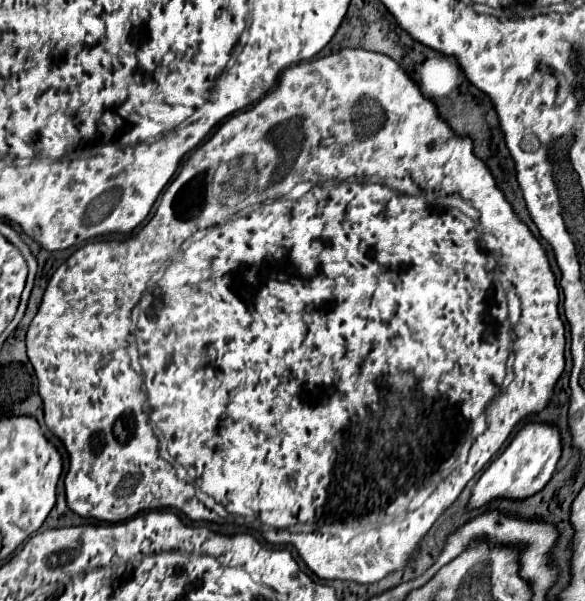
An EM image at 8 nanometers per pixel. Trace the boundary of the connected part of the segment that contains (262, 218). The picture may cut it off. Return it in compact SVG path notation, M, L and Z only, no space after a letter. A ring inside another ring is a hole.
M342 49L342 51L340 51L340 53L336 53L336 55L328 55L328 57L322 57L322 59L312 59L312 61L304 61L304 63L300 63L300 65L294 65L294 67L288 67L288 69L286 69L286 71L284 71L284 73L282 73L282 77L280 77L280 81L278 81L278 85L276 85L276 89L272 89L272 91L270 91L270 93L268 93L268 95L266 95L266 97L264 97L264 99L260 99L260 101L258 101L258 103L256 103L256 105L254 105L254 107L252 107L252 109L246 109L246 111L240 111L240 113L236 113L236 115L232 115L232 117L230 117L230 119L226 119L226 121L224 121L224 123L222 123L222 125L220 125L220 127L218 127L218 129L216 129L216 133L214 133L214 135L212 135L212 137L210 137L210 139L208 139L208 141L206 141L206 143L204 143L204 145L200 145L200 147L198 147L198 149L194 149L194 151L192 151L192 153L190 153L190 157L188 157L188 159L186 159L186 163L184 163L184 165L182 165L182 169L180 169L180 173L178 173L178 175L176 175L176 179L174 179L174 181L172 181L172 183L170 183L170 185L168 185L168 189L166 189L166 191L164 191L164 195L162 195L162 197L160 197L160 203L158 203L158 207L156 207L156 213L154 213L154 217L152 217L152 219L150 219L150 221L148 221L148 223L146 223L146 225L144 225L144 227L142 227L142 229L140 229L140 231L138 231L138 233L134 233L134 235L130 235L130 237L126 237L126 239L122 239L122 241L92 241L92 243L86 243L86 245L84 245L84 247L80 247L80 249L78 249L78 251L76 251L76 253L74 253L74 255L72 255L72 257L70 257L70 259L68 259L68 261L64 261L64 263L62 263L62 265L60 265L60 267L58 267L58 269L56 269L56 273L54 273L54 275L52 275L52 279L50 279L50 281L48 281L48 287L46 287L46 291L44 291L44 299L42 299L42 303L40 303L40 309L38 309L38 313L36 313L36 317L34 317L34 319L32 319L32 323L30 323L30 327L28 327L28 333L26 333L26 345L28 345L28 357L30 357L30 361L32 361L32 367L34 367L34 371L36 371L36 377L38 377L38 383L40 383L40 385L38 385L38 391L40 391L40 397L42 397L42 401L44 401L44 419L46 419L46 425L48 425L48 427L50 427L50 429L52 429L52 431L54 431L54 433L56 433L56 437L60 437L60 439L62 439L62 443L64 443L64 445L66 445L66 451L68 451L68 453L70 453L70 471L68 471L68 473L66 473L66 479L64 479L64 487L66 487L66 501L68 501L68 507L70 507L70 509L72 509L72 511L74 511L74 513L78 513L78 515L80 515L80 517L94 517L94 519L98 519L98 521L110 521L110 523L118 523L118 521L126 521L126 519L130 519L130 517L134 517L134 515L138 515L138 513L140 513L140 511L154 511L154 509L168 509L168 507L172 507L172 509L180 509L180 511L182 511L182 513L186 513L186 515L188 515L188 517L190 517L190 519L194 519L194 521L216 521L216 523L218 523L218 521L220 521L220 517L218 517L218 515L216 515L216 513L214 513L214 511L212 511L212 509L208 509L208 507L206 507L206 505L204 505L204 503L202 503L202 501L200 501L200 499L198 499L198 497L196 497L196 493L194 493L194 485L188 485L188 483L186 483L186 481L182 481L182 479L178 479L178 477L176 477L176 473L174 473L174 469L172 469L172 467L170 467L170 463L168 463L168 461L164 461L164 459L162 459L162 457L160 457L160 455L158 455L158 453L160 453L160 443L158 443L158 439L156 439L156 437L154 437L154 431L152 431L152 427L150 427L150 423L148 423L148 409L150 409L150 419L154 419L154 421L156 421L156 423L158 423L158 427L160 427L160 429L162 429L162 433L164 433L164 437L166 437L166 439L168 439L168 451L170 451L170 455L172 455L172 457L174 457L174 459L176 459L176 461L178 461L178 463L182 463L182 465L184 465L184 467L186 467L186 471L188 471L188 475L190 475L190 479L192 479L192 481L194 481L194 483L196 483L196 485L198 485L198 487L200 487L200 489L202 489L202 491L206 491L206 493L208 493L208 495L212 495L212 497L214 497L214 499L216 499L216 501L218 501L218 503L220 503L220 505L224 505L224 507L226 507L226 509L228 509L228 513L232 513L232 515L233 515L233 522L234 522L234 523L235 523L235 524L236 524L236 525L237 525L237 526L246 526L246 525L247 525L247 524L254 524L254 523L255 523L255 517L260 517L260 519L262 519L262 523L266 523L266 525L274 525L274 527L276 527L276 529L286 529L286 533L290 533L290 539L292 539L292 545L294 545L294 547L296 547L296 549L298 549L298 553L300 553L300 557L302 557L302 559L304 559L304 563L306 563L306 565L308 565L308 567L310 567L310 569L312 569L312 571L314 571L314 573L316 573L316 575L318 575L318 577L322 577L322 579L348 579L348 581L358 581L358 583L374 583L374 581L378 581L378 579L382 579L382 577L386 577L386 575L388 575L388 573L392 573L392 571L396 571L396 569L402 569L402 567L404 567L404 563L406 563L406 561L408 561L408 555L410 555L410 553L412 553L412 551L414 551L414 549L416 549L416 547L418 547L418 541L420 541L420 539L422 539L422 537L424 537L424 535L426 535L426 531L428 531L428 529L430 529L430 527L432 527L432 523L434 523L434 521L436 521L436 519L438 519L438 517L440 517L440 513L442 513L442 509L446 509L446 507L448 507L448 505L450 505L450 503L454 503L454 501L456 501L456 497L458 497L458 495L460 495L460 491L462 491L462 489L464 489L464 485L466 485L466 483L468 483L468 481L470 481L470 479L472 479L472 477L474 477L474 475L476 475L476 473L478 473L478 471L480 471L480 469L482 469L482 467L484 467L484 465L486 465L486 463L488 463L488 461L490 461L490 459L492 459L492 455L494 455L494 453L496 453L496 451L498 451L498 449L500 449L500 447L502 447L502 445L504 445L504 441L506 441L506 439L508 439L508 435L510 435L510 433L512 433L512 429L514 429L514 427L516 427L516 425L518 425L518 423L520 423L520 421L522 421L522 419L526 419L526 417L532 417L532 415L536 415L536 413L538 413L538 411L542 411L542 409L544 409L544 407L546 407L546 393L548 393L548 397L552 397L552 391L554 391L554 385L556 385L556 381L558 381L558 377L560 377L560 375L562 375L562 371L564 371L564 348L565 348L565 342L566 342L566 340L565 340L565 327L564 327L564 323L563 323L563 322L562 322L562 321L560 321L560 315L558 315L558 287L556 287L556 279L554 279L554 273L548 273L548 269L550 269L550 265L548 265L548 257L546 257L546 251L544 251L544 249L542 249L542 245L540 245L540 243L538 243L538 239L536 239L536 237L532 237L532 233L530 233L530 229L528 229L528 227L527 227L527 226L526 226L526 225L525 225L525 224L524 224L524 223L522 223L522 221L520 221L520 219L518 219L518 217L516 217L516 215L514 215L514 211L512 211L512 207L510 207L510 203L508 203L508 201L506 201L506 199L504 199L504 193L502 193L502 191L500 191L500 189L498 189L498 187L496 187L496 183L494 183L494 177L492 177L492 173L490 173L490 171L488 171L488 167L486 167L486 165L484 165L484 163L482 163L482 161L480 161L480 159L478 159L478 157L476 157L476 155L474 155L474 153L472 153L472 139L468 139L468 137L456 137L456 135L454 135L454 133L452 133L452 131L450 131L450 127L448 127L448 125L446 125L446 123L444 123L444 121L442 121L442 119L440 119L440 117L438 117L438 113L436 113L436 107L434 107L434 103L432 103L432 101L430 101L430 99L426 99L426 97L424 97L424 95L422 95L422 93L420 93L420 89L418 89L418 85L416 85L416 83L414 83L414 81L412 81L412 79L410 79L410 77L408 77L408 75L406 75L406 73L404 73L404 71L402 71L402 69L400 69L400 65L398 65L398 63L394 63L394 61L392 61L392 59L390 59L390 57L386 57L386 55L380 55L380 53L372 53L372 51L364 51L364 49ZM242 155L254 155L254 157L262 157L262 159L264 159L264 167L262 167L262 165L260 165L260 167L258 167L258 165L256 165L256 169L250 169L250 161L242 161L242 165L224 165L224 163L232 163L232 159L236 159L236 157L242 157ZM368 175L376 175L376 177L390 177L390 175L394 175L394 177L398 177L398 179L404 179L404 177L410 177L410 179L412 179L412 181L414 181L414 183L416 183L416 185L418 185L418 187L420 187L420 191L421 191L421 192L422 192L422 193L420 193L420 195L416 195L416 197L408 197L408 195L396 195L396 193L394 193L394 191L390 191L390 189L388 189L388 187L384 187L384 185L382 185L382 183L368 183L368 185L362 185L362 183L358 183L358 181L360 181L360 179L356 179L356 177L368 177ZM330 177L332 177L332 181L334 181L334 185L332 185L332 187L322 187L322 185L323 185L323 183L322 183L322 181L328 181L328 179L330 179ZM426 191L434 191L434 193L438 193L438 195L460 195L460 197L462 197L462 199L466 199L466 201L470 201L470 203L472 203L472 207L474 207L474 209L476 209L476 211L478 211L478 215L480 215L480 217L479 217L479 219L478 219L478 220L475 220L475 219L473 219L473 218L471 218L471 217L469 217L469 216L468 216L468 215L466 215L466 214L465 214L465 213L463 213L463 212L462 212L462 211L458 211L458 209L440 209L440 207L438 207L438 205L432 205L432 203L430 203L430 201L428 201L428 199L426 199L426 194L425 194L425 192L426 192ZM291 193L293 193L293 199L295 199L295 200L298 200L298 201L284 201L284 199L282 199L282 197L287 197L287 196L289 196L289 195L290 195L290 194L291 194ZM224 223L226 223L226 225L222 225L222 227L214 227L214 231L212 231L212 233L208 233L208 235L206 235L206 237L204 237L204 239L200 239L200 241L196 241L196 243L192 243L192 245L190 245L190 247L188 247L188 249L186 249L186 251L182 251L182 253L180 253L180 255L176 255L176 257L174 257L174 253L178 253L178 245L182 245L182 243L184 243L184 241L186 241L186 239L188 239L188 237L190 237L190 235L192 235L192 233L196 233L196 231L198 231L198 229L205 229L205 228L208 228L208 227L212 227L212 226L216 226L216 225L221 225L221 224L224 224ZM170 257L174 257L174 259L172 259L172 265L170 265L170 267L168 267L168 269L166 269L166 271L164 271L164 275L162 275L162 277L160 277L160 279L158 279L158 281L156 281L156 283L154 283L154 285L152 285L152 291L150 291L150 293L146 293L146 295L144 295L144 297L142 297L142 301L140 301L140 303L138 303L138 299L140 299L140 295L142 295L142 293L144 293L144 291L146 291L146 287L148 287L148 281L150 281L150 279L152 279L152 277L150 277L150 273L156 273L156 271L158 271L158 269L160 269L160 267L162 267L162 265L164 265L164 263L166 263L166 261L170 261ZM498 283L501 283L501 284L502 284L502 285L503 285L503 286L504 286L504 288L505 288L505 292L506 292L506 284L507 284L507 286L511 286L511 285L512 285L512 289L514 289L514 291L516 291L516 295L518 295L518 299L520 299L520 305L522 305L522 317L520 317L520 321L518 321L518 323L516 323L516 327L514 327L514 331L516 331L516 339L514 339L514 342L513 342L513 340L512 340L512 339L511 339L511 338L510 338L510 337L508 337L508 331L506 331L506 329L508 329L508 321L506 321L506 297L504 297L504 291L502 291L502 285L498 285ZM136 303L138 303L138 307L140 307L140 319L138 319L138 325L136 325L136 331L134 331L134 335L136 335L136 339L138 339L138 351L140 351L140 363L142 363L142 369L144 369L144 387L146 387L146 395L148 395L148 409L146 409L146 397L142 397L142 377L140 377L140 375L138 375L138 373L136 373L136 371L134 371L134 369L132 369L132 365L130 365L130 355L128 355L128 339L130 339L130 337L132 337L132 329L130 329L130 323L132 323L132 309L134 309L134 307L136 307ZM513 346L514 346L514 353L516 353L516 361L514 361L514 381L512 381L512 383L510 383L510 385L508 385L508 387L506 387L506 389L504 389L504 391L500 391L500 393L498 393L498 397L494 397L494 395L496 395L496 394L497 394L497 392L499 392L499 390L500 390L500 386L501 386L501 385L502 385L502 383L503 383L503 380L504 380L504 377L505 377L505 375L506 375L506 370L505 370L505 363L506 363L506 360L507 360L507 358L508 358L508 356L509 356L509 354L510 354L510 352L512 352L512 351L513 351ZM394 365L406 365L406 369L414 369L414 373L410 373L410 375L408 375L408 377L410 377L410 379L408 379L408 377L406 377L406 385L404 385L404 387L398 387L398 389L396 389L396 395L390 395L390 397L388 397L388 399L386 399L386 373L390 373L390 369L394 369ZM430 397L446 397L446 401L430 401ZM484 411L486 411L486 423L488 423L488 427L486 427L486 431L484 431L484 433L482 433L482 434L481 434L481 435L480 435L480 436L478 436L478 437L474 437L474 436L473 436L473 434L472 434L472 429L471 429L471 428L473 428L473 427L472 427L472 425L471 425L471 426L470 426L470 427L469 427L469 434L468 434L468 431L467 431L467 432L466 432L466 429L468 429L468 425L470 425L470 423L472 423L472 421L474 421L474 419L476 419L476 417L478 417L478 415L480 415L480 413L484 413ZM412 413L418 413L418 415L416 415L416 417L414 417L414 421L412 421L412 425L414 425L414 431L412 431L412 435L410 435L410 431L408 431L408 429L410 429L410 427L402 427L402 425L400 425L400 423L396 423L396 419L398 419L398 417L404 417L404 415L406 415L406 417L412 417ZM362 421L366 421L366 429L368 429L368 431L372 431L372 435L370 435L370 439L372 439L372 443L368 443L368 445L374 445L374 449L380 449L380 447L382 447L382 451L374 451L374 453L372 453L372 451L370 451L370 453L366 453L366 457L354 457L354 461L356 461L356 465L358 465L358 467L356 467L356 469L354 469L354 461L352 461L352 457L350 457L350 449L354 449L354 445L358 445L358 441L362 441L362 437L358 437L358 427L360 427L360 429L362 429ZM116 423L124 423L124 425L122 425L122 427L124 427L124 429L126 429L126 431L128 431L128 433L126 433L126 435L124 435L124 439L120 439L120 437L118 437L118 435L116 435L116 431L114 431L114 427L116 427ZM458 441L459 441L459 448L460 448L460 457L459 457L459 459L458 459L458 461L457 461L457 462L456 462L456 463L455 463L455 464L452 464L452 456L450 456L450 457L449 457L449 458L448 458L448 459L446 459L446 457L448 457L448 455L450 455L450 453L452 453L452 451L454 451L454 447L456 447L456 443L458 443ZM412 451L414 451L414 455L416 455L416 469L418 469L418 465L420 465L420 469L422 469L422 473L420 473L420 475L422 475L422 477L420 477L420 479L418 479L418 481L422 481L422 483L421 483L421 484L420 484L420 485L415 485L415 484L414 484L414 485L413 485L413 486L412 486L412 487L411 487L411 488L410 488L410 489L409 489L409 490L408 490L408 487L410 487L410 485L408 485L408 483L410 483L410 481L406 481L406 485L404 485L404 494L399 494L399 495L388 495L388 497L386 497L386 487L388 487L388 483L396 483L396 481L400 481L400 479L406 479L406 477L404 477L404 475L406 475L406 473L404 473L404 469L408 469L408 465L406 465L406 467L404 467L404 465L402 465L402 463L412 463L412 461L414 461L414 459L412 459ZM453 465L454 465L454 466L458 466L458 467L457 467L457 468L458 468L458 469L457 469L457 470L455 470L455 471L453 471L453 472L452 472L452 473L450 473L450 474L448 474L448 466L453 466ZM344 527L348 527L348 529L350 529L350 527L354 527L354 532L364 532L364 533L360 533L360 535L356 535L356 537L354 537L354 539L352 539L352 541L348 541L348 543L342 543L342 539L340 539L340 537L338 537L338 535L332 535L332 533L338 533L338 531L340 531L340 529L344 529Z

